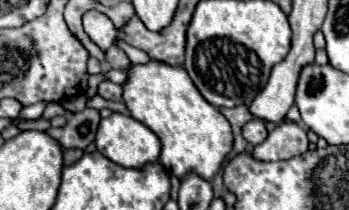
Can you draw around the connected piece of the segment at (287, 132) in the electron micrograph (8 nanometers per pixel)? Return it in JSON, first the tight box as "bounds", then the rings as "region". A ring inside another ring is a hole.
{"bounds":[250,121,308,161],"region":[[[284,121],[276,125],[264,143],[254,145],[250,155],[256,161],[278,161],[292,159],[300,153],[308,151],[308,137],[298,123]]]}

